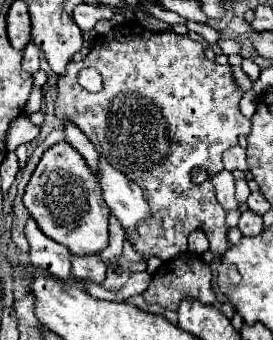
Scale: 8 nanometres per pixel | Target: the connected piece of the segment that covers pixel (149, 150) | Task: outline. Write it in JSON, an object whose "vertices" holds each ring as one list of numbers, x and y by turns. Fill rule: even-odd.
{"vertices":[[124,23,123,26,113,28,106,36,98,36,90,47,89,56,67,66,65,78,57,80,57,116,61,120,73,120,113,168,141,186,151,208,151,216,141,222,139,228,129,230,129,240,137,252,143,254,143,258,159,256,163,262,177,258,177,254,187,252,187,236,197,228,201,228,209,238,211,252,221,256,229,248,225,238,227,224,225,210,215,198,211,178,223,170,223,152,235,146,241,134,249,134,251,130,251,120,239,112,239,100,243,92,235,84,231,66,221,66,215,60,209,60,201,42,195,42,189,36,179,36,175,32,155,34,140,24,130,25,131,34,127,34,127,23],[87,66,97,68,103,76,101,92,87,92,83,86,79,86,77,76],[195,168,207,170,209,178,203,184,191,184,191,174]]}

